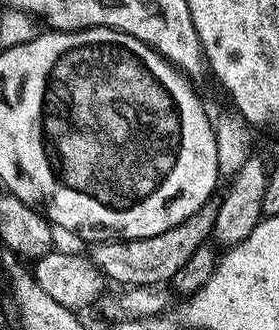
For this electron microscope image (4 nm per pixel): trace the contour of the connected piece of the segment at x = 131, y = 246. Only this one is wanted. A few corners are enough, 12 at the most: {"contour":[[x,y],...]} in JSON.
{"contour":[[213,196],[152,238],[95,242],[89,259],[123,288],[170,283],[219,215]]}

